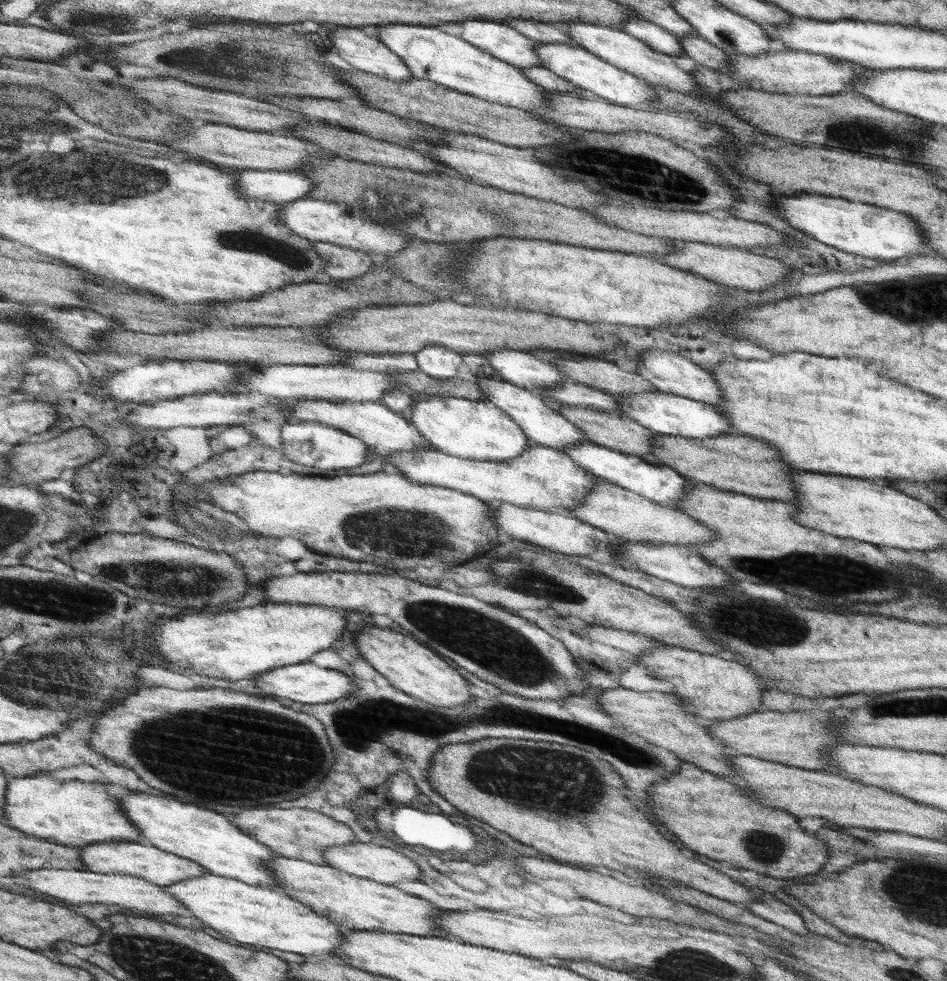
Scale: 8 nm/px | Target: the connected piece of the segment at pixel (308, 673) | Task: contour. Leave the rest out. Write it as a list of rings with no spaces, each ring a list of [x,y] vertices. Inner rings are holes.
[[[304,661],[303,663],[289,664],[268,673],[260,674],[251,679],[250,686],[258,686],[262,692],[268,694],[278,694],[284,698],[292,698],[296,702],[304,704],[324,704],[326,702],[336,702],[340,698],[348,698],[352,692],[358,690],[358,683],[354,678],[343,674],[336,668],[321,667],[314,661]]]

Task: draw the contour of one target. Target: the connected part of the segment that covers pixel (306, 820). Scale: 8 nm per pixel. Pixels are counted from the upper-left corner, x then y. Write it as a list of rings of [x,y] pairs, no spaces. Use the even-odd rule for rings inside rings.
[[[254,808],[244,814],[238,814],[234,818],[234,823],[238,829],[244,830],[244,833],[268,845],[274,852],[278,852],[282,857],[293,859],[304,859],[308,862],[327,865],[324,859],[324,852],[332,846],[342,846],[356,842],[354,832],[338,817],[330,817],[320,811],[304,808]]]

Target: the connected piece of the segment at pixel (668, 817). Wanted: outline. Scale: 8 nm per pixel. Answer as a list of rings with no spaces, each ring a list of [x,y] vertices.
[[[684,762],[680,766],[680,772],[672,774],[666,782],[652,784],[648,788],[648,796],[648,805],[656,813],[658,820],[664,823],[664,827],[668,827],[684,846],[692,847],[698,854],[714,860],[784,880],[820,874],[828,861],[828,846],[822,839],[816,839],[814,834],[802,830],[798,816],[780,807],[770,807],[762,801],[756,801],[744,787],[740,788],[726,777],[704,770],[703,767]]]

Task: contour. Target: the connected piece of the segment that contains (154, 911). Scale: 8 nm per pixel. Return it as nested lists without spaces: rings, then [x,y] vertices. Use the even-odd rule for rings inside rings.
[[[41,869],[23,872],[16,875],[17,883],[39,890],[40,893],[50,895],[67,906],[77,906],[86,902],[102,902],[103,904],[122,904],[126,908],[135,908],[150,916],[166,918],[170,915],[192,917],[193,911],[181,902],[166,887],[162,887],[146,878],[129,876],[128,874],[100,874],[90,870]]]

